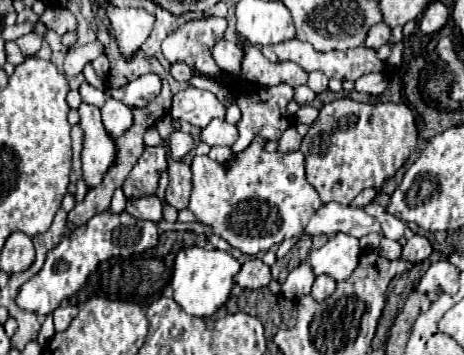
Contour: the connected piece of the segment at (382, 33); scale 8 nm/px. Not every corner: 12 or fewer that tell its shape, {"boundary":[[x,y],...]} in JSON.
{"boundary":[[383,23],[369,29],[365,45],[379,49],[391,39],[391,29]]}

